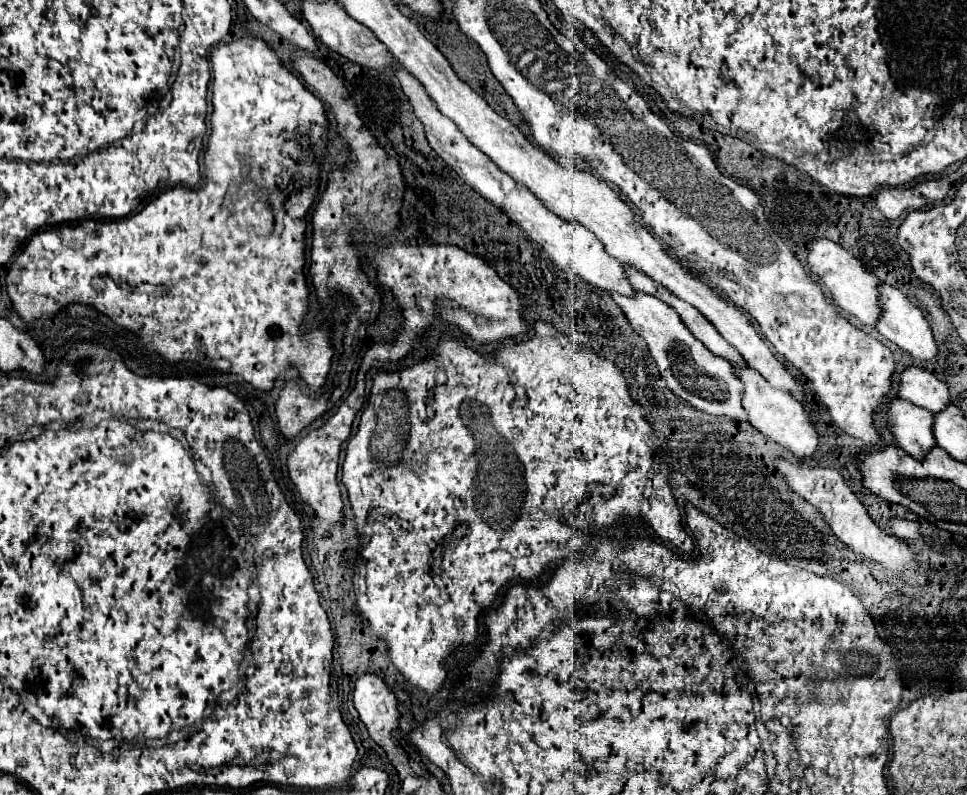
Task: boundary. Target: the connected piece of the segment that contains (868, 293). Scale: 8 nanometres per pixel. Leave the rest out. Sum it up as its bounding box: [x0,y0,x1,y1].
[808,238,880,326]

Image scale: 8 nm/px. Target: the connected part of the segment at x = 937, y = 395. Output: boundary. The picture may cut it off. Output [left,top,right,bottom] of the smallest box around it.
[900,366,950,414]

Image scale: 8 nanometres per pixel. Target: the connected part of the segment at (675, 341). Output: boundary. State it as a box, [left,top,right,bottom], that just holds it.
[612,292,748,422]

